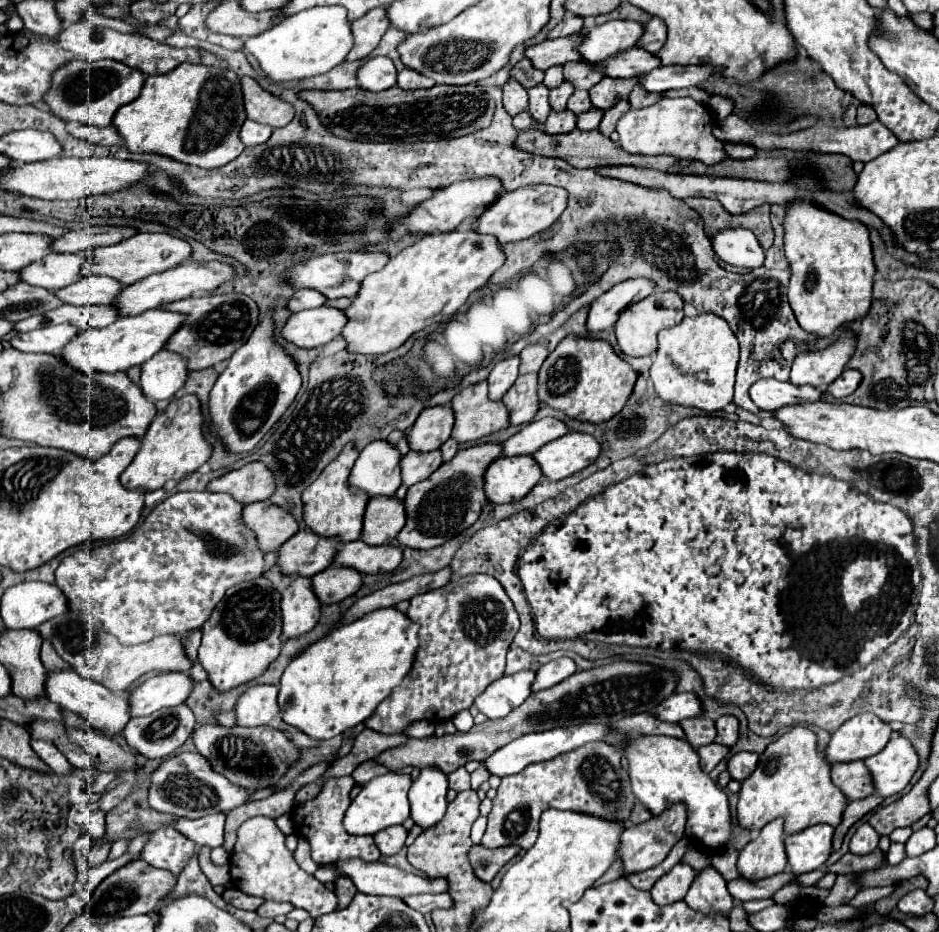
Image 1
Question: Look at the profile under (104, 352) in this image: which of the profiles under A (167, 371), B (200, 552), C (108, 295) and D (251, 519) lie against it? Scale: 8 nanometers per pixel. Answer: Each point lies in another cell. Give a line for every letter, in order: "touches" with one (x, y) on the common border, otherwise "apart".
A: touches (152, 356)
B: apart
C: apart
D: apart

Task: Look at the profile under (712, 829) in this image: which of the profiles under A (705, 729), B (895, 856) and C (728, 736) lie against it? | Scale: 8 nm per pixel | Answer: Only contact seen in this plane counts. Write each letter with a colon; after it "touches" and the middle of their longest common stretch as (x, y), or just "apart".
A: touches (690, 744)
B: apart
C: apart

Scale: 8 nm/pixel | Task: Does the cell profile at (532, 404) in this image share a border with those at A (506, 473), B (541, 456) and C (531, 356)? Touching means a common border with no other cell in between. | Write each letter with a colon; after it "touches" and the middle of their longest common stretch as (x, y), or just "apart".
A: apart
B: apart
C: touches (528, 373)

